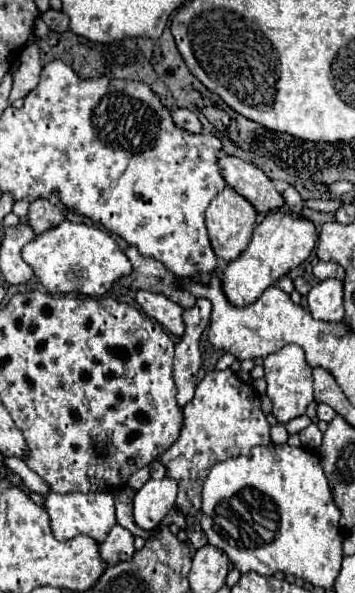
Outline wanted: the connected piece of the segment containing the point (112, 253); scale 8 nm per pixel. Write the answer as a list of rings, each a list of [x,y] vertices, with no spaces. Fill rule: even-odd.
[[[67,219],[57,227],[35,235],[35,239],[23,247],[21,257],[51,295],[83,293],[89,297],[101,297],[119,277],[131,273],[129,259],[109,231],[95,225],[71,223]]]

